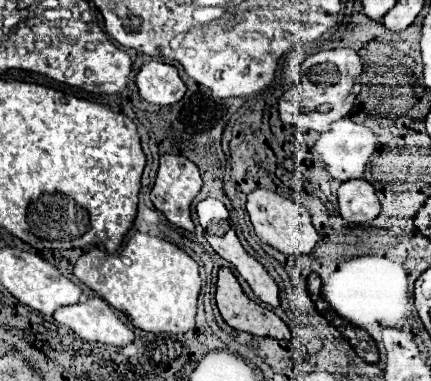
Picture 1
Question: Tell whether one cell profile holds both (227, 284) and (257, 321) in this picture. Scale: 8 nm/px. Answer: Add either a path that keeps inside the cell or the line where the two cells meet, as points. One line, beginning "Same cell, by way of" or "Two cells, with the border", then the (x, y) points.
Same cell, by way of (238, 302)

